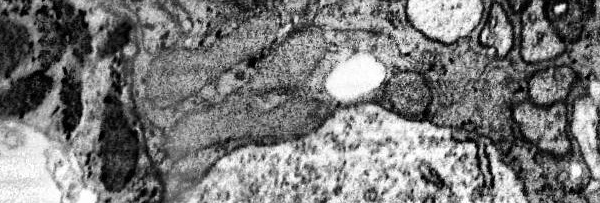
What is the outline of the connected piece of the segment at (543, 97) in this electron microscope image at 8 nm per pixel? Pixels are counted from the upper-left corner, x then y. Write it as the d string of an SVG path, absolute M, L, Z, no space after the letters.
M561 67L553 73L549 71L535 73L529 79L529 99L539 107L553 105L555 101L567 101L573 81L575 79L571 79L569 67Z

